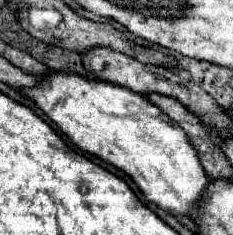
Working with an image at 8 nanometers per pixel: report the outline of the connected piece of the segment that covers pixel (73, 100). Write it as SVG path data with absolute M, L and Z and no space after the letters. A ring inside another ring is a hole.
M52 72L38 88L24 94L84 152L90 152L126 172L148 202L174 216L192 218L212 178L204 172L198 152L186 132L142 94L102 80Z

